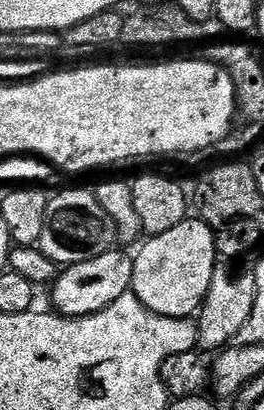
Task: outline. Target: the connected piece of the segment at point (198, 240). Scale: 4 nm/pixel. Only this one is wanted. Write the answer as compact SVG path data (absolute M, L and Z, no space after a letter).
M188 217L176 225L176 229L168 229L168 233L163 235L149 236L145 241L146 244L143 242L137 248L138 255L133 256L132 294L156 315L168 319L197 316L206 299L208 285L212 285L212 273L216 266L212 229L208 229L208 225L197 217Z

